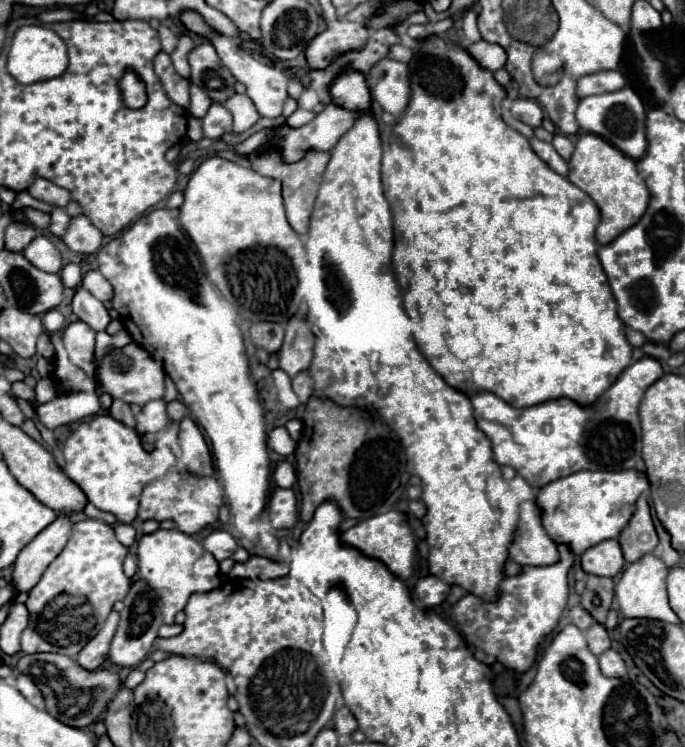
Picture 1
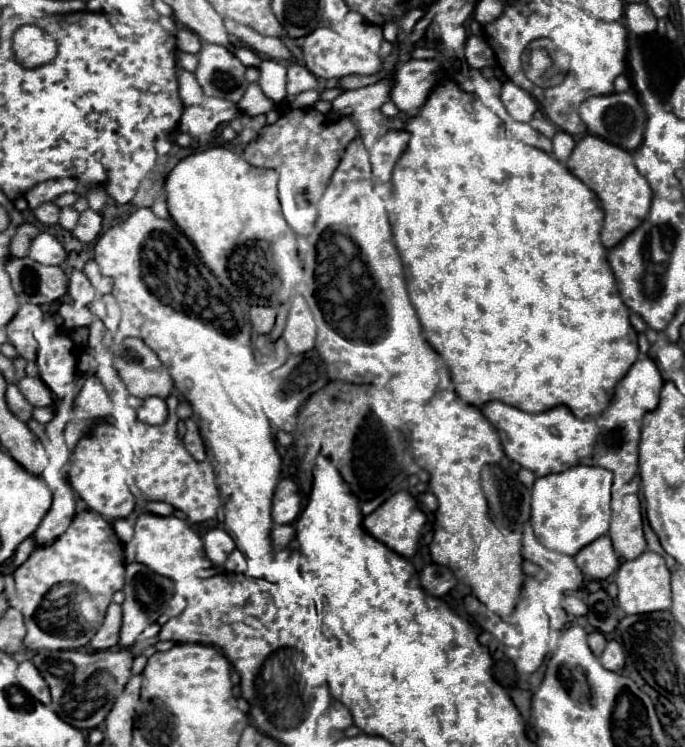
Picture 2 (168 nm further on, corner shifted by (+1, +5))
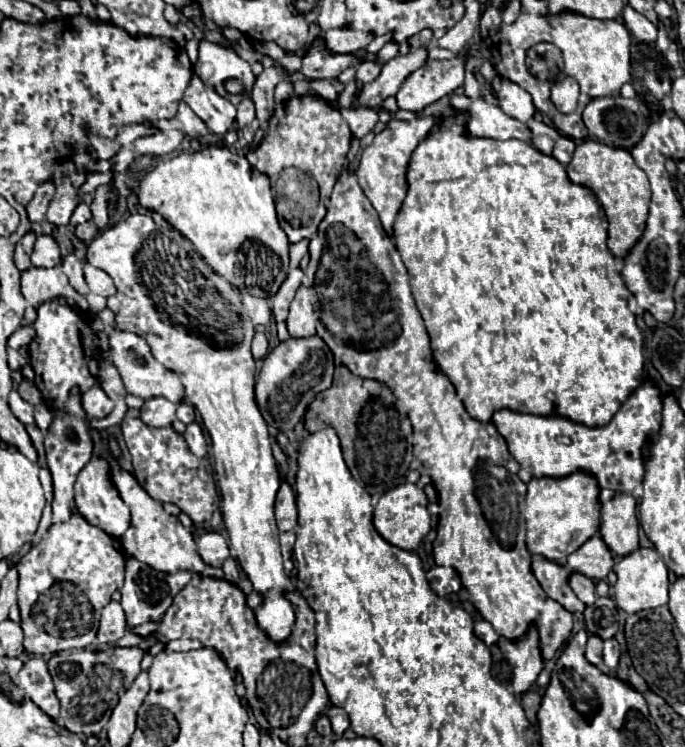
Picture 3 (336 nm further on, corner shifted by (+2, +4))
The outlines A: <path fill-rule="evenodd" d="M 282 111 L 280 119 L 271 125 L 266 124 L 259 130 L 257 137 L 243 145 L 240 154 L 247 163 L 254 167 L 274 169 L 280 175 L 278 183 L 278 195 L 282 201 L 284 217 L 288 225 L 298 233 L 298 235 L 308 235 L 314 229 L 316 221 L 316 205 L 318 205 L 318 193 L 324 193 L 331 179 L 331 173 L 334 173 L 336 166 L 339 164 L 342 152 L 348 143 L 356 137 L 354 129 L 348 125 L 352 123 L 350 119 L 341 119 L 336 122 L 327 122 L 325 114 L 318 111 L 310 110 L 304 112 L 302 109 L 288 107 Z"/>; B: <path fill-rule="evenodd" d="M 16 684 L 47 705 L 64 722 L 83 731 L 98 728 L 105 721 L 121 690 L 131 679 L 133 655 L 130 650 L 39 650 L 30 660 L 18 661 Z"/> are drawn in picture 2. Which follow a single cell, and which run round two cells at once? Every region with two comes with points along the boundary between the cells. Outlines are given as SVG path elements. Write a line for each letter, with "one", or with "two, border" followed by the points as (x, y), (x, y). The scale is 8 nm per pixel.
A: one
B: two, border (30, 659), (47, 685), (50, 696), (50, 702), (47, 705)

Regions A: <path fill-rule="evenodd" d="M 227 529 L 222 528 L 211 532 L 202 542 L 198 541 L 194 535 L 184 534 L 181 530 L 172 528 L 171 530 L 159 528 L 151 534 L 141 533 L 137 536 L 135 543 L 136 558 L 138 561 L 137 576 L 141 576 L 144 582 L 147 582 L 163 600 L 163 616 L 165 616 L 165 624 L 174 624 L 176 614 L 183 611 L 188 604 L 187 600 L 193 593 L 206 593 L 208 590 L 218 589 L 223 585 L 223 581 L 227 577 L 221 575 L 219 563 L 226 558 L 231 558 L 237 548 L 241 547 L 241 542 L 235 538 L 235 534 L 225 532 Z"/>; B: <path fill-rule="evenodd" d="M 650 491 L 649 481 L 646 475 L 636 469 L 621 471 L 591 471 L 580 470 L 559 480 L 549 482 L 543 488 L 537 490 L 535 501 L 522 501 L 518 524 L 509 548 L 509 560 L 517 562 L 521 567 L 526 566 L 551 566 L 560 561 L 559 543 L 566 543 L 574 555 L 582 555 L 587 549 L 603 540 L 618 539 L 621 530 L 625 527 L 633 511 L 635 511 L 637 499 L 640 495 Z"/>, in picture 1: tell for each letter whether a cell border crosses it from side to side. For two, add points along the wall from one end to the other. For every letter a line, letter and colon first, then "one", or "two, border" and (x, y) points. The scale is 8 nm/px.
A: two, border (201, 542), (201, 545), (219, 562)
B: two, border (534, 501), (540, 524), (557, 545)

